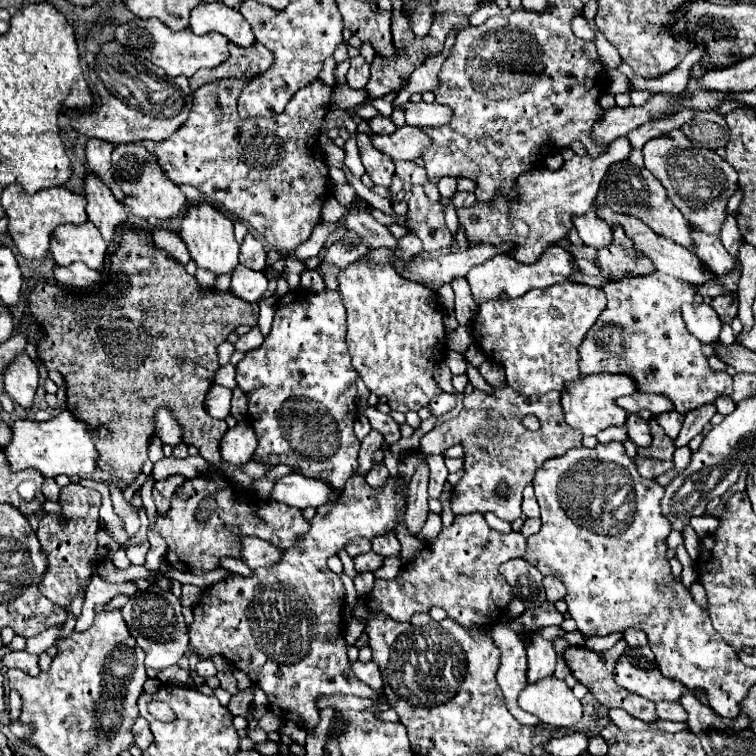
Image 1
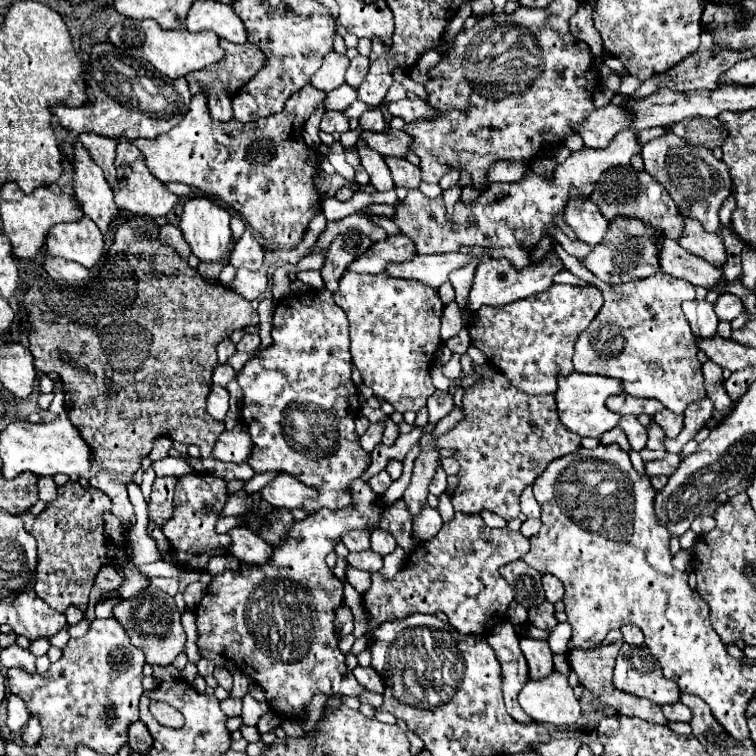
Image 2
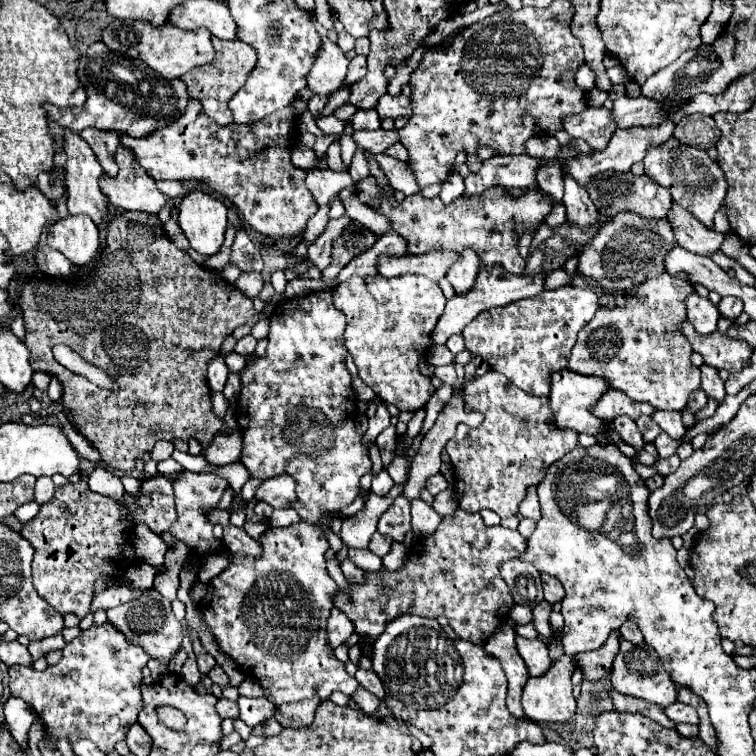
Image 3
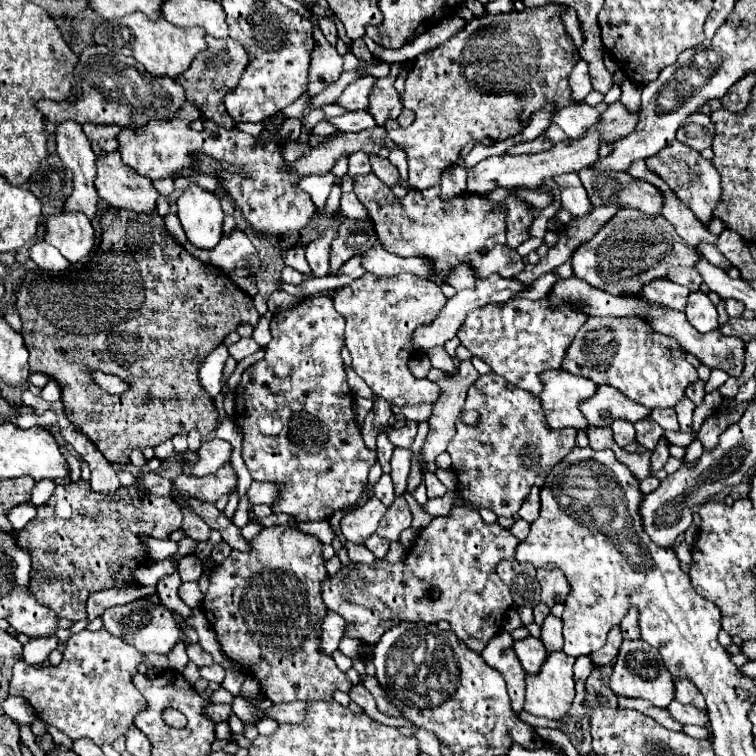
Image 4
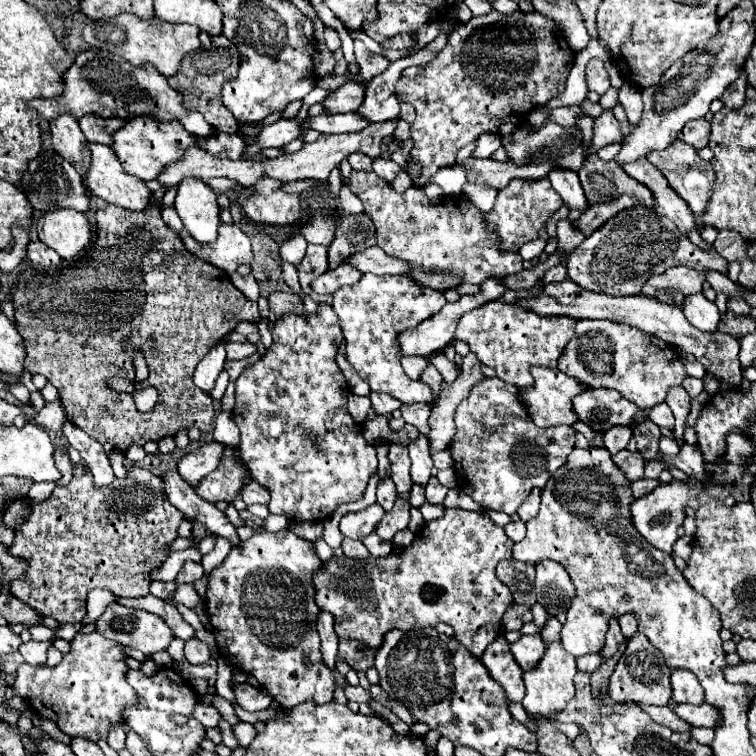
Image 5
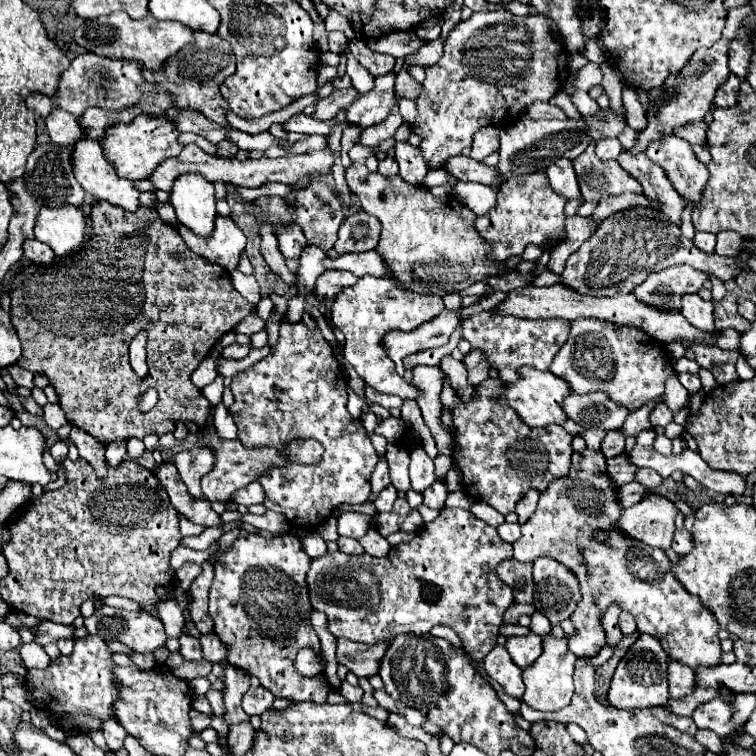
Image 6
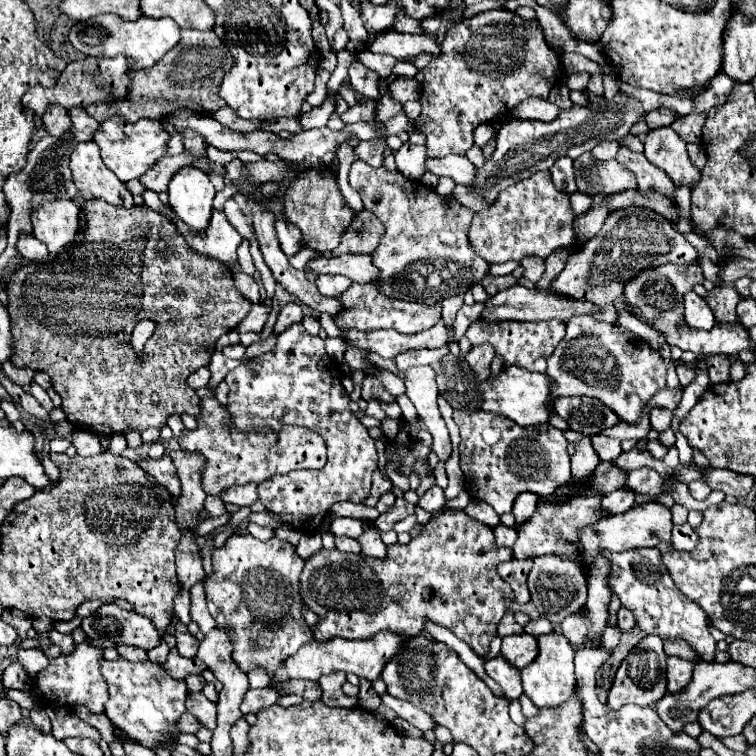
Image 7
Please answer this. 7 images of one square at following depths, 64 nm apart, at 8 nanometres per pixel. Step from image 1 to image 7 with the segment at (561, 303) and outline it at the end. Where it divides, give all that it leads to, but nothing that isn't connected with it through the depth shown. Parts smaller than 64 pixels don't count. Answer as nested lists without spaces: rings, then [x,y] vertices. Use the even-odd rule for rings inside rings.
[[[482,318],[474,320],[468,330],[466,338],[476,344],[492,344],[496,356],[504,360],[504,366],[520,366],[532,372],[546,372],[546,360],[552,356],[556,344],[564,338],[566,324],[560,320],[546,320],[546,322],[516,322],[516,320],[502,320],[502,322],[486,322]]]

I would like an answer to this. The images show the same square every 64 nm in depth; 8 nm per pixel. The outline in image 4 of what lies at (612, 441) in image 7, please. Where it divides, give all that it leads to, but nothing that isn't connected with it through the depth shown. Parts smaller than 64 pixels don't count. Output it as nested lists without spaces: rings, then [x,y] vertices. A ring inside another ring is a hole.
[[[614,420],[612,422],[612,432],[614,432],[614,440],[618,442],[618,446],[626,446],[626,444],[634,444],[636,442],[636,430],[634,424],[630,424],[628,420]]]

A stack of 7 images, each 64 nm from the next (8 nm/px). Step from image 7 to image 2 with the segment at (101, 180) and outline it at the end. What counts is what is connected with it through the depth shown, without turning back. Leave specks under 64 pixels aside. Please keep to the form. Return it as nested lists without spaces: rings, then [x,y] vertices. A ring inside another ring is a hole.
[[[128,140],[118,142],[114,166],[118,170],[118,188],[114,190],[114,200],[120,210],[126,210],[134,216],[158,218],[158,216],[168,216],[180,204],[180,196],[168,192],[164,182],[156,180],[156,176],[148,172],[148,166],[144,166],[144,156],[140,156],[140,150],[132,142]]]

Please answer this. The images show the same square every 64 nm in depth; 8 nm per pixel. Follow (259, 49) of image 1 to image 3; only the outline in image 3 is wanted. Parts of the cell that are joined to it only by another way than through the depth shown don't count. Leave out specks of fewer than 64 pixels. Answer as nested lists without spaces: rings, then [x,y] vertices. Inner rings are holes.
[[[214,38],[214,48],[216,56],[210,64],[200,66],[196,70],[190,70],[182,76],[182,80],[188,86],[188,96],[198,98],[204,106],[204,112],[218,124],[230,124],[232,122],[232,112],[228,108],[228,100],[246,84],[252,66],[256,66],[256,50],[250,44],[244,44],[242,40],[220,40]]]

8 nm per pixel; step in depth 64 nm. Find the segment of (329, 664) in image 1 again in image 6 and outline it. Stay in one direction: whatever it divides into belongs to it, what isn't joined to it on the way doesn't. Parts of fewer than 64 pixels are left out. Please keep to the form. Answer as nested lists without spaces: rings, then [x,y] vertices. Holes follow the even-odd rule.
[[[248,534],[246,538],[236,538],[234,546],[218,558],[214,564],[216,574],[210,586],[210,616],[214,620],[214,632],[228,650],[228,662],[236,668],[242,668],[246,674],[256,676],[260,684],[276,698],[284,698],[290,704],[304,700],[324,704],[330,694],[330,684],[324,672],[318,672],[318,676],[300,676],[294,666],[294,658],[300,648],[312,648],[314,652],[320,652],[320,640],[310,622],[312,604],[306,582],[310,564],[312,558],[302,550],[302,542],[294,534],[276,534],[270,538]]]

